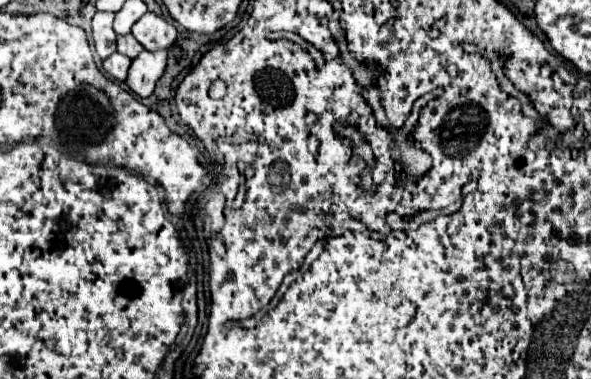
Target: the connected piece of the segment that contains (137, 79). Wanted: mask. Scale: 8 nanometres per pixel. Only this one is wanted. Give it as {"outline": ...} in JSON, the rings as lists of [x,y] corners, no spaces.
{"outline":[[[142,51],[128,69],[126,85],[140,97],[150,97],[156,81],[164,73],[166,51]]]}

